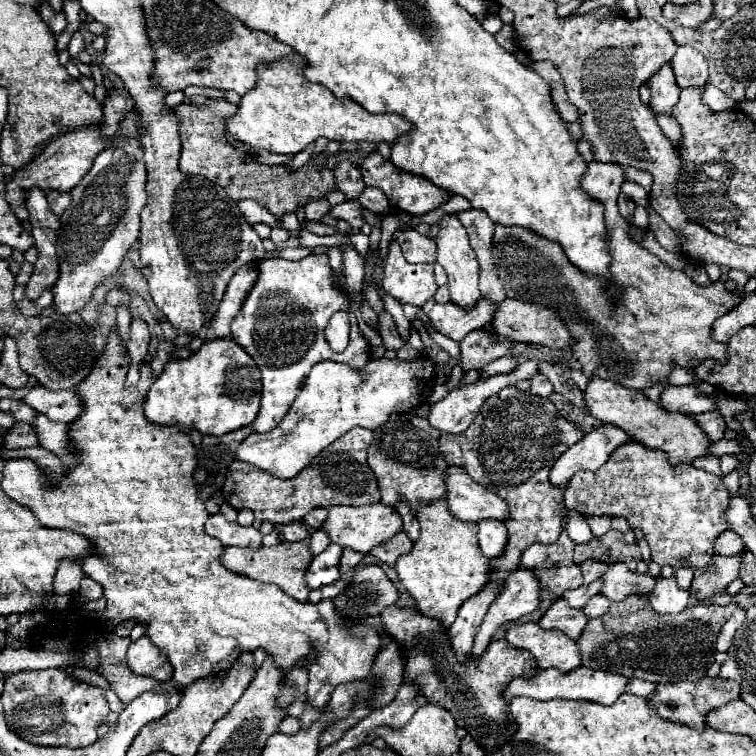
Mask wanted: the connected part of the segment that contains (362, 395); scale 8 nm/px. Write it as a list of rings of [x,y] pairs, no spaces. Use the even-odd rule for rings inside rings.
[[[427,357],[413,359],[413,361],[399,361],[399,359],[371,359],[365,371],[355,371],[345,363],[335,361],[321,361],[313,365],[301,393],[297,395],[295,403],[283,417],[283,421],[269,433],[251,433],[235,451],[235,459],[247,461],[251,465],[257,465],[259,469],[279,477],[289,479],[295,477],[299,471],[303,471],[317,453],[321,453],[325,447],[329,447],[333,441],[337,441],[341,435],[345,435],[353,427],[365,427],[365,429],[377,429],[381,427],[391,413],[409,413],[421,403],[427,401],[429,393],[435,387],[433,381],[435,363]]]

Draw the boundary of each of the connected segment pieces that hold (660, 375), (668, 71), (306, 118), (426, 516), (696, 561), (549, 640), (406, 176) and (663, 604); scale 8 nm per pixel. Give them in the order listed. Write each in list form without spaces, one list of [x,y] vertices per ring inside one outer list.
[[[589,163],[589,171],[581,185],[591,197],[603,201],[605,221],[611,241],[611,273],[613,283],[623,287],[621,301],[611,301],[605,293],[605,279],[589,277],[581,273],[563,255],[563,249],[545,237],[539,237],[521,227],[495,225],[493,259],[499,265],[499,281],[503,283],[507,297],[541,303],[557,311],[569,325],[571,335],[577,339],[573,357],[567,363],[541,363],[541,373],[549,377],[555,391],[573,379],[583,391],[593,377],[609,379],[617,385],[643,391],[657,383],[665,383],[675,365],[683,369],[695,369],[705,359],[727,363],[727,343],[717,343],[711,337],[713,323],[731,307],[741,301],[737,291],[727,291],[725,283],[715,281],[707,287],[699,287],[685,271],[671,269],[659,261],[653,253],[637,245],[627,235],[627,221],[617,211],[617,197],[625,181],[623,167],[617,163]]]
[[[669,63],[665,67],[661,67],[649,81],[647,81],[649,89],[651,89],[651,107],[657,113],[671,113],[673,105],[679,99],[679,87],[677,81],[673,79],[673,69],[669,67]]]
[[[289,55],[285,59],[277,59],[271,65],[259,67],[257,87],[243,95],[243,103],[237,115],[227,121],[227,131],[255,151],[265,149],[269,153],[295,155],[299,151],[305,151],[307,145],[315,143],[319,137],[339,143],[367,141],[393,145],[403,133],[409,133],[413,129],[413,125],[401,115],[373,115],[349,97],[335,97],[327,87],[307,81],[303,69],[305,59],[299,55]]]
[[[443,499],[431,505],[421,505],[417,519],[421,525],[419,541],[409,555],[397,559],[395,569],[403,587],[417,601],[417,611],[425,617],[439,619],[443,627],[449,627],[455,621],[461,603],[477,595],[489,583],[491,563],[481,555],[477,525],[461,523],[461,519],[445,507]]]
[[[625,443],[621,447],[617,447],[617,451],[613,451],[613,455],[609,457],[609,461],[599,469],[599,471],[579,471],[573,481],[569,483],[569,487],[565,489],[565,507],[569,511],[575,511],[583,517],[623,517],[627,519],[629,527],[635,531],[635,529],[641,529],[643,531],[643,537],[645,541],[649,543],[649,549],[651,549],[651,555],[653,555],[653,561],[659,563],[659,565],[677,565],[679,559],[685,559],[685,565],[691,567],[691,569],[709,569],[711,567],[711,559],[715,555],[713,551],[713,545],[715,545],[715,539],[717,535],[721,535],[721,531],[727,531],[729,529],[729,523],[725,523],[725,507],[729,507],[729,491],[727,487],[723,485],[723,481],[703,469],[695,469],[693,465],[681,465],[681,467],[673,467],[667,463],[667,455],[663,455],[663,451],[653,451],[653,449],[647,449],[643,447],[641,443]]]
[[[537,623],[511,625],[507,629],[507,641],[517,649],[531,651],[541,669],[555,667],[561,673],[569,673],[581,667],[581,653],[577,643],[561,631],[545,631]]]
[[[371,153],[363,165],[361,165],[361,175],[363,175],[363,181],[367,187],[377,187],[381,189],[389,203],[391,203],[391,209],[397,211],[397,213],[409,213],[413,217],[421,217],[429,211],[435,211],[437,207],[441,207],[443,203],[447,203],[451,199],[451,195],[439,187],[435,187],[431,181],[419,177],[419,175],[413,175],[413,173],[405,173],[401,171],[399,167],[395,167],[393,163],[385,161],[379,153]]]
[[[659,577],[653,595],[649,597],[649,603],[661,615],[675,615],[691,605],[691,595],[685,589],[681,589],[673,577]]]

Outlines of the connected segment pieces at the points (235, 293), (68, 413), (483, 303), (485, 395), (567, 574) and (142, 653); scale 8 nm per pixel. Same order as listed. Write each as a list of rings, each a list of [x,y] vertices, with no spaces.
[[[245,265],[229,281],[225,297],[223,297],[219,309],[217,309],[217,315],[211,321],[211,327],[213,327],[217,337],[223,337],[223,339],[231,337],[231,329],[229,329],[231,321],[235,319],[235,315],[241,309],[245,297],[249,295],[255,279],[257,279],[257,269],[253,265]]]
[[[35,385],[27,393],[25,403],[51,421],[73,423],[81,415],[81,397],[75,391],[51,391],[43,385]]]
[[[481,299],[469,311],[457,307],[455,303],[445,303],[445,305],[435,303],[435,307],[429,313],[429,325],[433,327],[433,331],[441,335],[453,341],[461,341],[467,333],[481,329],[491,319],[493,313],[495,305],[487,299]]]
[[[523,361],[511,373],[493,375],[493,377],[485,379],[485,381],[475,381],[475,383],[465,385],[465,387],[455,387],[445,399],[441,399],[441,401],[437,401],[437,403],[431,405],[427,421],[429,421],[429,425],[433,429],[439,429],[441,433],[461,433],[461,431],[465,431],[473,423],[473,419],[477,417],[477,413],[479,413],[479,409],[481,409],[481,405],[483,405],[485,399],[489,399],[497,391],[505,389],[507,385],[515,385],[521,379],[531,379],[537,373],[539,373],[539,361]]]
[[[561,531],[559,539],[551,545],[535,543],[527,547],[521,563],[539,575],[543,589],[563,595],[563,591],[583,585],[581,569],[573,563],[573,549],[575,541],[569,539],[567,531]]]
[[[147,635],[139,637],[129,645],[127,663],[133,673],[137,675],[149,675],[159,681],[169,681],[173,675],[173,667],[169,659],[165,659],[163,651],[157,651]]]

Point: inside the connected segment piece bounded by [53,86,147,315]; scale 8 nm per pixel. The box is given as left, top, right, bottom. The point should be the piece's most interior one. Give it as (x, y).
(102, 223)

